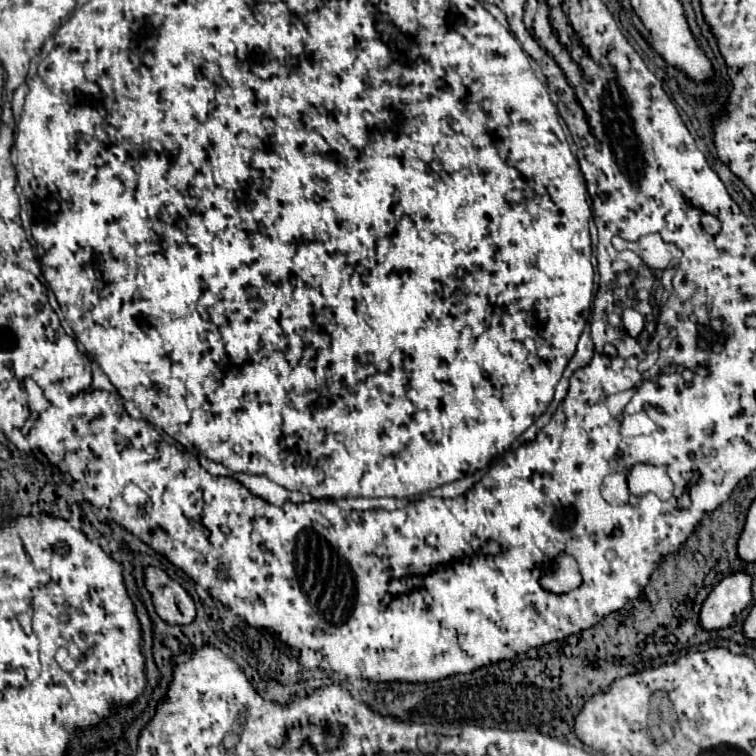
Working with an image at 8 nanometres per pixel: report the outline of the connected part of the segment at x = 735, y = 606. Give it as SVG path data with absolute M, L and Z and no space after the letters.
M743 572L721 580L703 602L699 624L703 630L721 630L735 624L737 616L751 604L751 578Z

